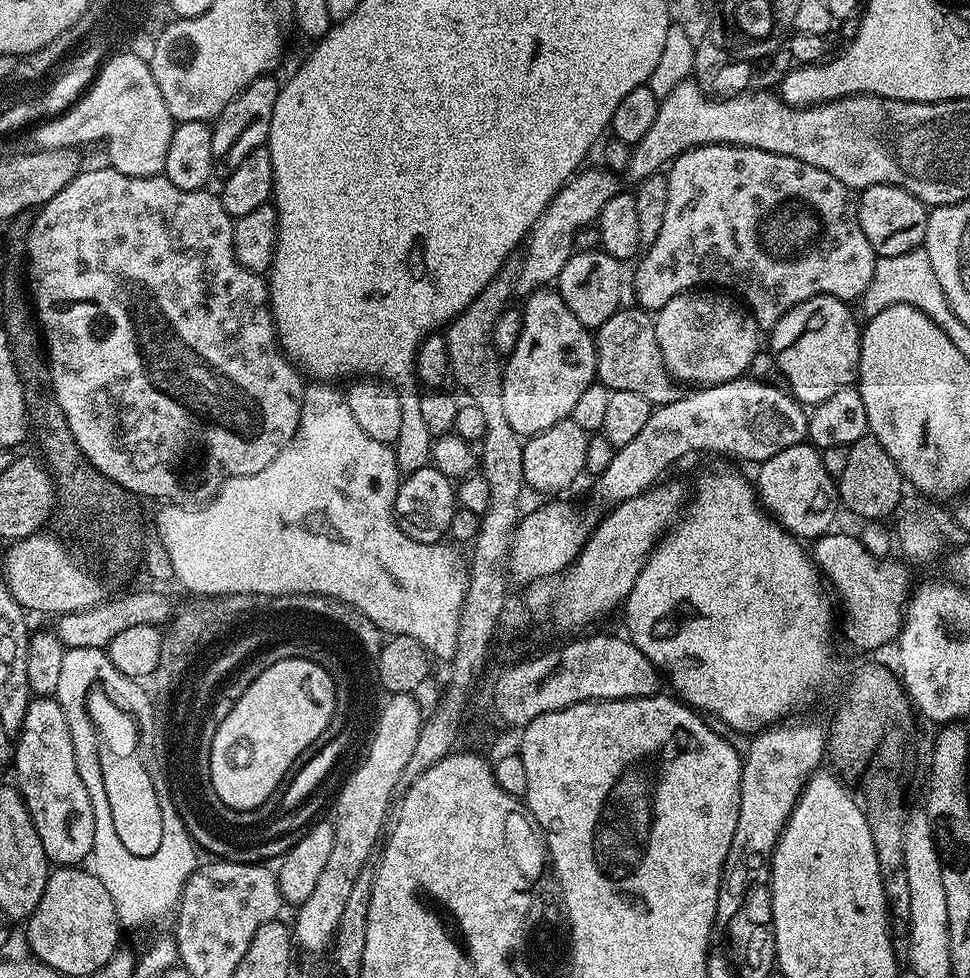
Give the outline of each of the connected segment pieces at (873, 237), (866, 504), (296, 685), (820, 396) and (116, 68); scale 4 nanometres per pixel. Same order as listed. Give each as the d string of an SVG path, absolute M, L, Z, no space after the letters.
M889 184L870 186L859 193L856 209L862 234L866 234L866 242L870 242L877 257L906 254L923 245L929 209L914 194Z
M871 434L858 438L858 442L851 444L847 450L846 466L838 477L841 505L847 511L849 508L854 515L861 516L861 521L887 521L887 516L899 506L906 489L906 481L894 458L882 450L882 442L878 442Z
M286 658L282 662L274 662L270 670L262 670L250 686L238 698L234 710L222 718L222 726L218 726L217 733L208 748L206 765L209 778L215 794L224 804L225 809L235 812L249 812L251 808L258 808L266 802L270 794L277 789L282 776L286 774L298 758L302 750L318 737L330 722L335 710L335 686L332 676L322 666L306 658Z
M815 296L798 306L794 306L770 330L772 357L778 362L780 375L786 381L791 395L805 406L815 406L829 400L836 392L855 385L860 370L860 334L861 325L856 325L847 303L833 296Z
M120 52L109 55L99 67L95 80L88 85L87 91L67 111L55 117L57 148L79 149L80 144L96 144L104 140L108 147L111 167L117 168L127 176L159 176L164 171L166 150L170 150L170 138L174 121L170 110L166 110L166 98L154 82L152 65L147 59L135 56L132 52Z

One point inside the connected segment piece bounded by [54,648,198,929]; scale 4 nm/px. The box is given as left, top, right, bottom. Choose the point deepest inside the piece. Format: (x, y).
(143, 890)

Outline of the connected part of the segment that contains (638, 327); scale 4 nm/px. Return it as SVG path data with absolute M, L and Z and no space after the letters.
M621 306L620 309L610 318L606 318L606 322L598 329L595 329L594 339L596 342L596 380L599 383L604 384L608 388L611 388L612 391L617 392L618 390L631 390L633 394L642 394L642 398L646 398L650 401L653 406L659 406L662 404L669 404L670 402L674 402L675 400L679 400L682 395L682 388L677 381L673 380L672 376L668 372L668 367L666 366L666 362L662 358L662 350L658 346L658 334L656 333L656 322L655 319L648 318L648 320L644 320L644 316L646 316L645 309L639 306L631 306L632 308L628 308L628 306Z

